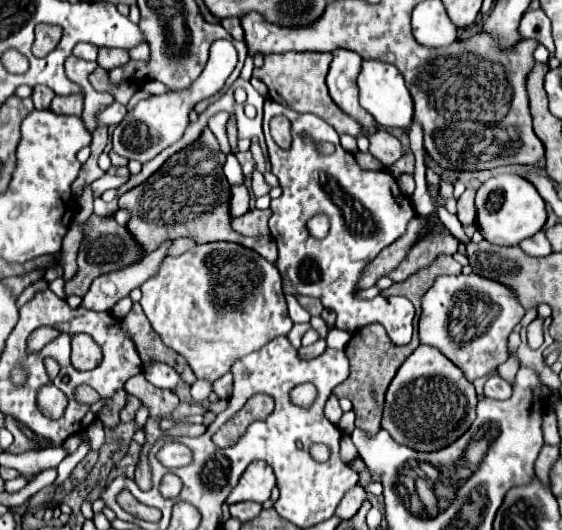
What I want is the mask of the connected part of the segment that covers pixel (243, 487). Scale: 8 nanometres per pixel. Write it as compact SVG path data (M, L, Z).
M252 461L248 469L242 473L238 485L228 495L226 503L242 503L242 501L256 501L264 503L270 499L270 491L276 485L274 473L266 461Z

